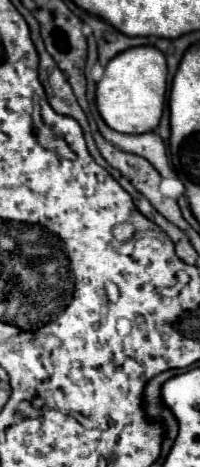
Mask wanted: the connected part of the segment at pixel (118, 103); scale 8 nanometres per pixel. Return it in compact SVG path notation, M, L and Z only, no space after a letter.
M132 47L118 53L104 71L104 79L100 79L96 89L96 105L102 119L114 131L136 135L154 131L160 123L164 97L166 97L166 59L164 55L152 47Z

